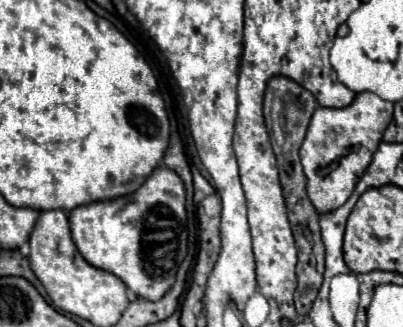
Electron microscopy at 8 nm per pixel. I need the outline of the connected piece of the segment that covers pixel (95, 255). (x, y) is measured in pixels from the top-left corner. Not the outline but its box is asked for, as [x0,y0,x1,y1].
[68,168,188,300]

